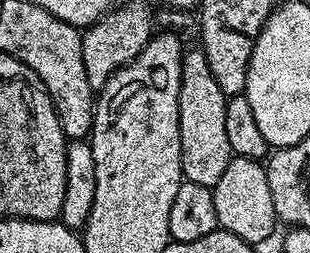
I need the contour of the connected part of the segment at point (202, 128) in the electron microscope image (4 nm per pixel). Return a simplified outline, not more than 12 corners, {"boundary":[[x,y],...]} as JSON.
{"boundary":[[204,50],[181,55],[184,181],[213,187],[230,158],[227,96]]}

